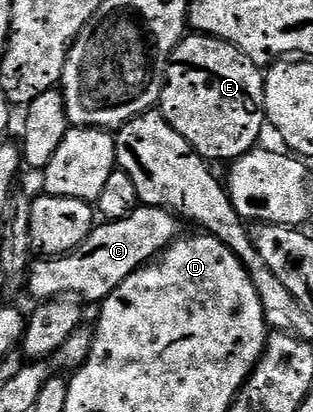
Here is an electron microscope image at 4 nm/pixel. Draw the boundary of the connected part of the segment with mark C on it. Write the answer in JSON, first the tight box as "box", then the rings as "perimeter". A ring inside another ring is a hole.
{"box":[27,205,178,301],"perimeter":[[[138,205],[122,219],[98,222],[91,234],[69,254],[38,258],[27,272],[29,291],[37,301],[58,297],[104,301],[119,284],[131,277],[131,273],[156,260],[178,238],[177,223],[178,216],[173,212],[144,205]]]}

